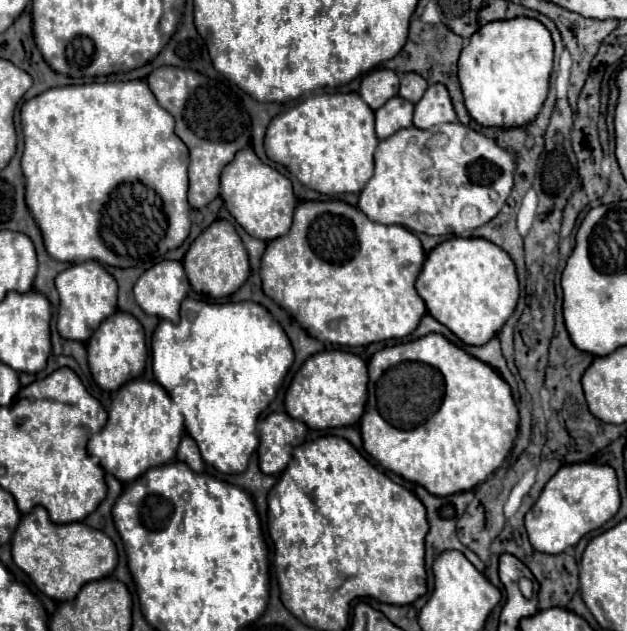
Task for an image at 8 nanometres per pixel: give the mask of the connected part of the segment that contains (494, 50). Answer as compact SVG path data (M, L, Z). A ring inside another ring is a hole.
M519 16L517 20L497 20L497 24L485 24L479 28L459 58L459 84L465 98L465 108L475 122L485 128L525 128L543 108L549 92L549 78L553 70L553 40L549 30L533 20Z

